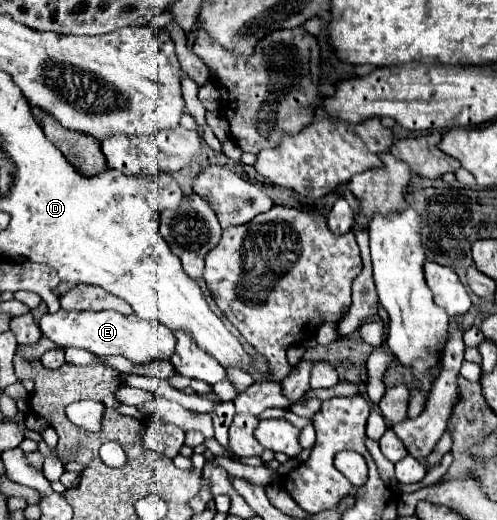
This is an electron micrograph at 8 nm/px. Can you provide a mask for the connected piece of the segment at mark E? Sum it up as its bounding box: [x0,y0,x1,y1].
[39,310,175,364]

